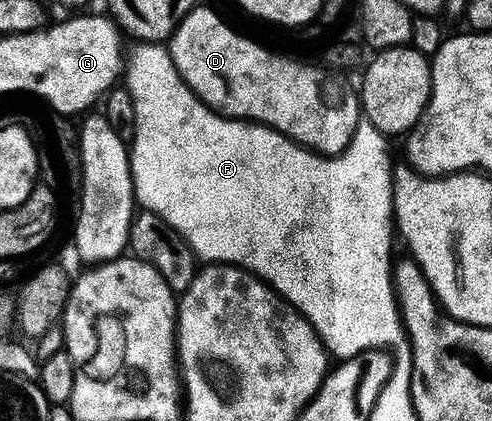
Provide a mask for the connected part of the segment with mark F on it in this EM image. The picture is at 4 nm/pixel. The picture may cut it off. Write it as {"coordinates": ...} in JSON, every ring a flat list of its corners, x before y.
{"coordinates":[[139,43,138,48,129,49,128,63,124,68,124,85,130,91,130,100,134,103,134,144,130,152,131,174,139,181,154,180,158,176,158,192,137,193,137,203,145,211,155,212,167,220,183,240,189,244,199,261,209,262,214,266,233,266,243,269,252,276,258,277,263,284,269,284,290,307,313,326,322,341,327,353,337,361,345,362,353,357,362,356,374,351,374,338,398,338,398,322,402,321,401,308,398,306,397,289,394,286,393,269,394,236,396,240,396,221,394,218,394,164,390,161,390,148,387,137,383,136,372,122,363,119,358,126,358,132,346,151,340,156,327,158,316,152,303,148,286,136,275,132,273,128,253,122,229,119,209,108,204,101,184,82,184,78,176,70,173,58,170,57,169,47,162,44]]}

